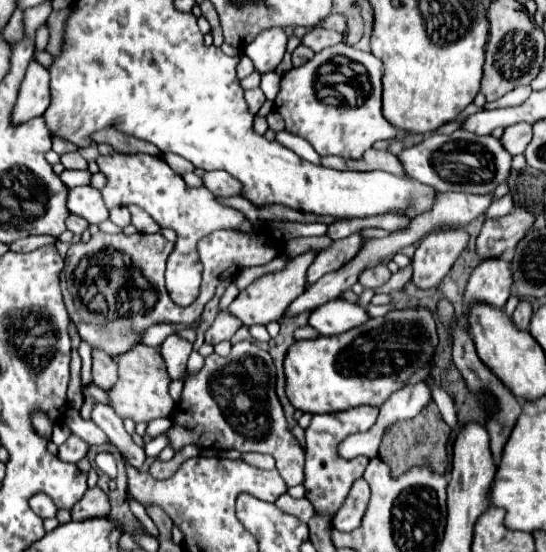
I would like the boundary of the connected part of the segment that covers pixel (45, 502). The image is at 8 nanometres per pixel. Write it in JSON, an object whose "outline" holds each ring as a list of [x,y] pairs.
{"outline":[[[35,495],[31,501],[29,501],[29,505],[31,505],[31,509],[41,517],[41,519],[47,519],[47,517],[55,517],[55,513],[57,513],[57,507],[53,505],[53,501],[49,499],[49,497],[45,497],[45,495]]]}

